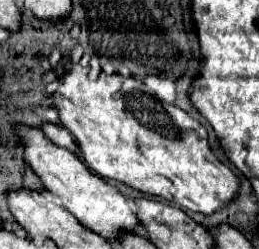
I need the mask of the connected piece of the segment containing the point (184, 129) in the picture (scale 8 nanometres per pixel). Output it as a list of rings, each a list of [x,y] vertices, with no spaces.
[[[61,59],[57,69],[59,67],[63,67],[63,73],[57,73],[59,89],[51,93],[53,107],[59,113],[61,125],[75,137],[79,155],[89,169],[101,177],[131,185],[141,193],[157,195],[159,199],[165,199],[181,209],[201,211],[205,215],[211,215],[215,209],[223,209],[237,195],[239,179],[213,155],[207,141],[207,129],[179,107],[161,103],[153,95],[145,93],[141,87],[141,77],[99,73],[97,79],[91,79],[85,67],[81,63],[73,63],[71,59]]]

